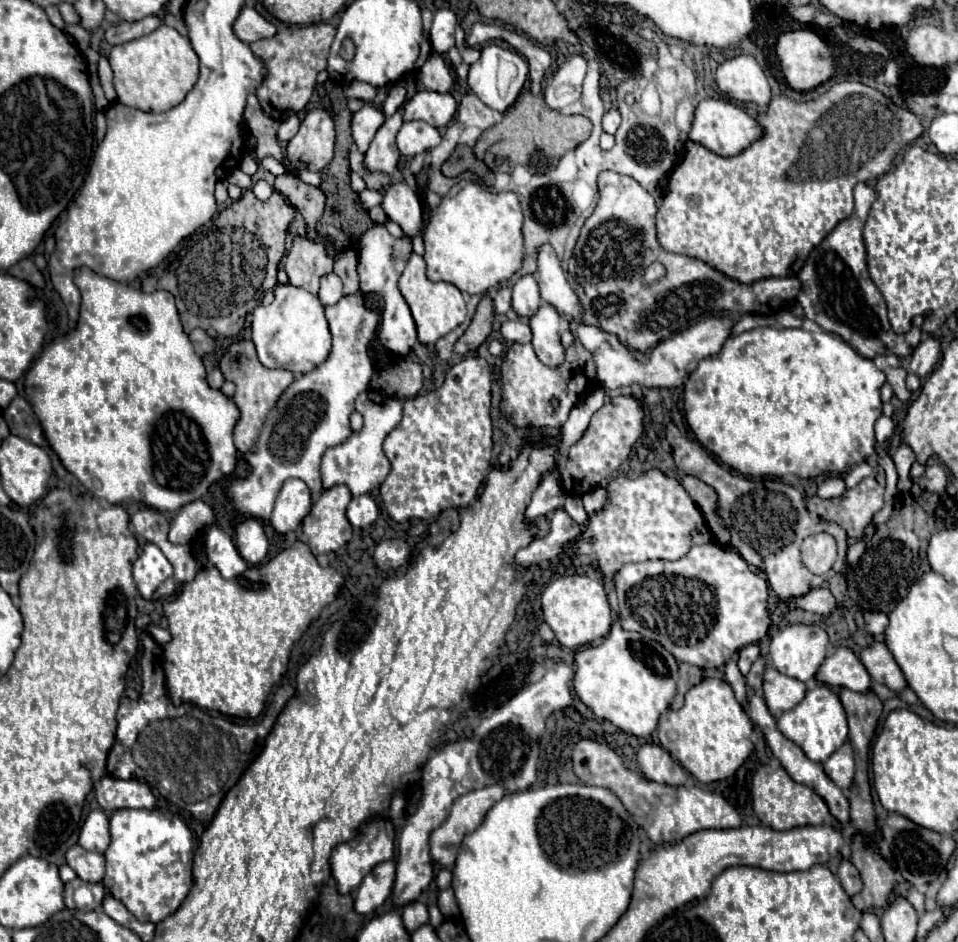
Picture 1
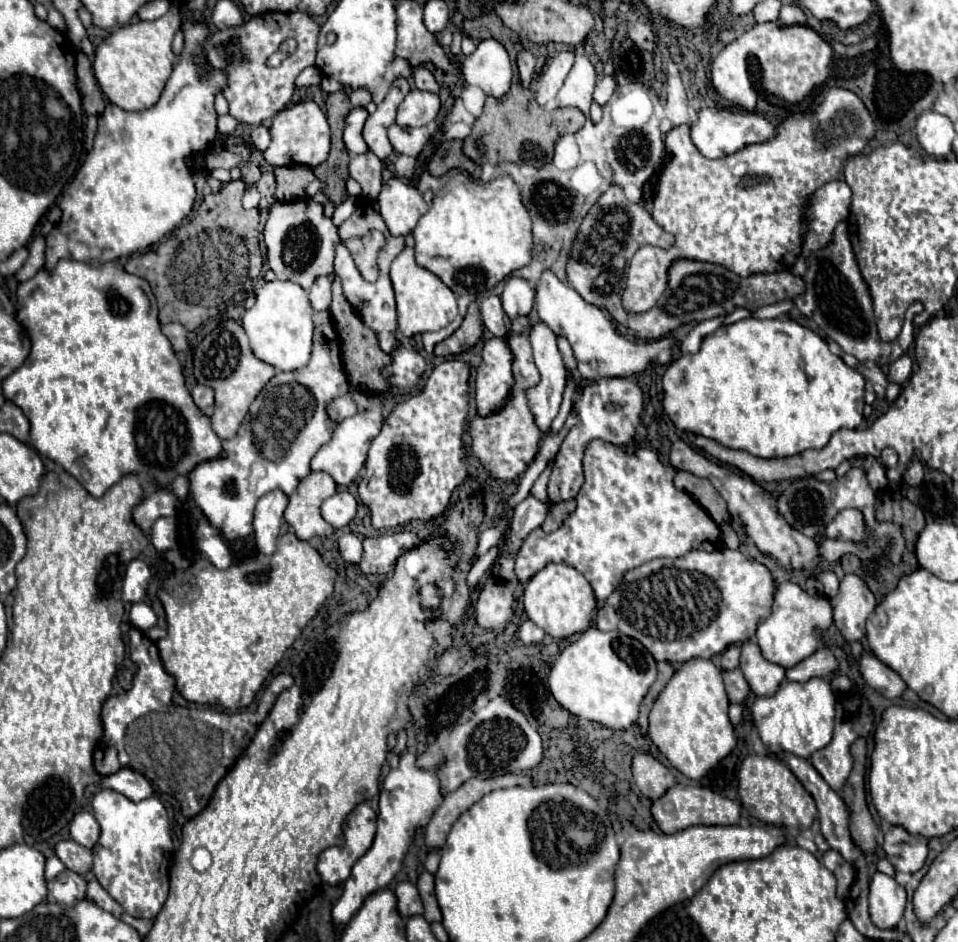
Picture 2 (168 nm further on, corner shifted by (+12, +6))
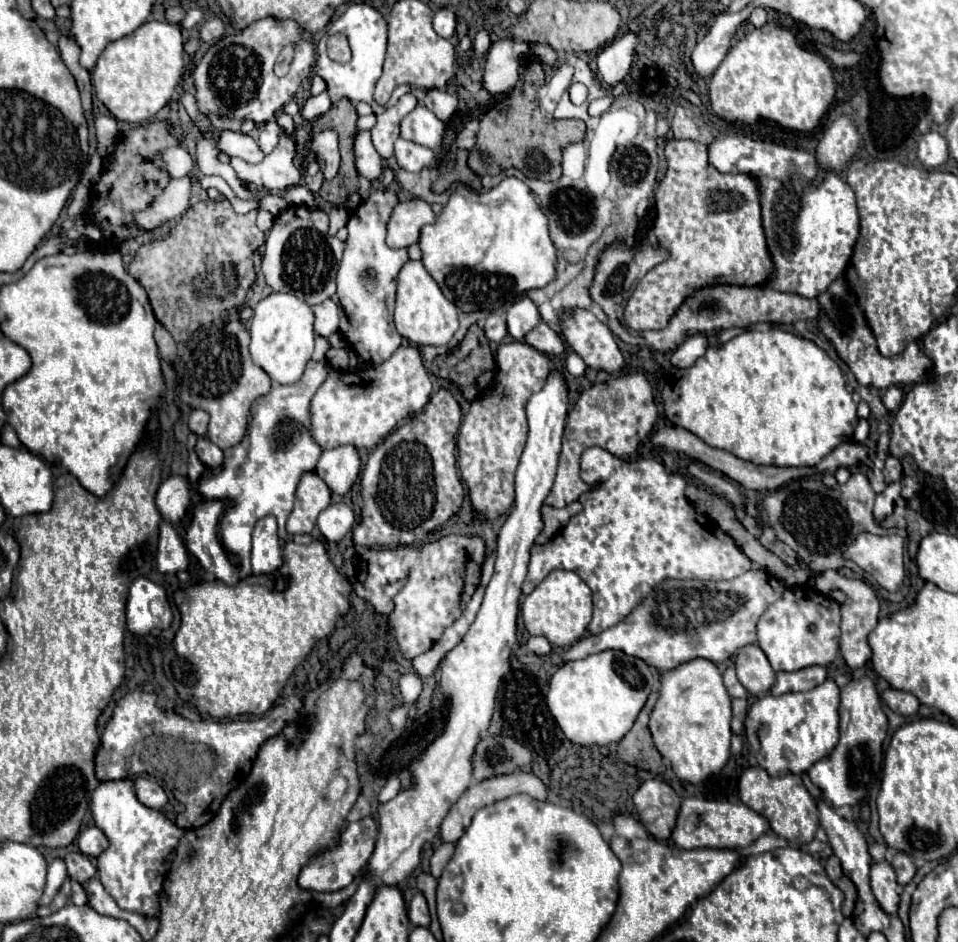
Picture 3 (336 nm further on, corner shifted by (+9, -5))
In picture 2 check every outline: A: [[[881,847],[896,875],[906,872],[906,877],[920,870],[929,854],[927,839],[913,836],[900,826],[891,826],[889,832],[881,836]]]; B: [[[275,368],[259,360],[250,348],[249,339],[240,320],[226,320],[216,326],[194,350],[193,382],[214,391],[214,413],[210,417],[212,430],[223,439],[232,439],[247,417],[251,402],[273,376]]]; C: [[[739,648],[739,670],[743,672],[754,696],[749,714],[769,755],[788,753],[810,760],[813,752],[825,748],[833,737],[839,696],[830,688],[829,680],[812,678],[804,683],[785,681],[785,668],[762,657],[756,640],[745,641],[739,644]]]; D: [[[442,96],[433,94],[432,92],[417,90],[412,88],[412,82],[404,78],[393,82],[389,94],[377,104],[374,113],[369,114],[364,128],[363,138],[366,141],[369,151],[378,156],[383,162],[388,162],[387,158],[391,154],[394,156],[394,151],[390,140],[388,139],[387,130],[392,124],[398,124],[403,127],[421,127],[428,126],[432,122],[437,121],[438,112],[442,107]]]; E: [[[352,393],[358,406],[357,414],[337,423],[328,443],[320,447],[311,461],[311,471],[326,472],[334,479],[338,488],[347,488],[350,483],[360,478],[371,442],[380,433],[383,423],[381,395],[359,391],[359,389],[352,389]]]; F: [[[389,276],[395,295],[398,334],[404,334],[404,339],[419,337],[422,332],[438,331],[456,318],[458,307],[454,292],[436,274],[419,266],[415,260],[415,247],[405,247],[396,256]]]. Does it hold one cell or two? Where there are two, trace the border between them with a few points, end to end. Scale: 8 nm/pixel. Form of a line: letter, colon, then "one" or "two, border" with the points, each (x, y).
A: one
B: one
C: two, border (784, 681), (772, 693), (754, 697)
D: two, border (412, 88), (397, 107), (395, 123)
E: one
F: one

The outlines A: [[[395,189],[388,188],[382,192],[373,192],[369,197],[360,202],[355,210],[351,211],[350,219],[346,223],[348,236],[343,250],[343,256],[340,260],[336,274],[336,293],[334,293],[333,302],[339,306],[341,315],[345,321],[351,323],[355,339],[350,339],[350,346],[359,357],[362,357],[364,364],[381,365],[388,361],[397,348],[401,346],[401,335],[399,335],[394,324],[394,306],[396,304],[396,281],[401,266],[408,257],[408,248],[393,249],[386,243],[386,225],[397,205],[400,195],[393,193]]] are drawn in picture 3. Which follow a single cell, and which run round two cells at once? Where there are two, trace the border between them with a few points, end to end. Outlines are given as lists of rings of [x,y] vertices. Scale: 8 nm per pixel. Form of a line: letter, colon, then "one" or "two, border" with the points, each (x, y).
A: one

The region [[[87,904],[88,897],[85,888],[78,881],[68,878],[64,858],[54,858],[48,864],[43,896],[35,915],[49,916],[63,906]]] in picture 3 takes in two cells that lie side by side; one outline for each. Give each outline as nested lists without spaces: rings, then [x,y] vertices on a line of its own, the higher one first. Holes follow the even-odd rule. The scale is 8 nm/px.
[[[63,857],[54,858],[48,864],[46,882],[43,896],[40,899],[40,906],[49,906],[53,902],[58,891],[65,884],[68,878],[67,868]]]
[[[67,878],[65,884],[54,897],[53,902],[49,906],[40,906],[36,912],[36,916],[49,916],[56,913],[58,909],[67,905],[87,905],[88,897],[84,886],[78,881]]]

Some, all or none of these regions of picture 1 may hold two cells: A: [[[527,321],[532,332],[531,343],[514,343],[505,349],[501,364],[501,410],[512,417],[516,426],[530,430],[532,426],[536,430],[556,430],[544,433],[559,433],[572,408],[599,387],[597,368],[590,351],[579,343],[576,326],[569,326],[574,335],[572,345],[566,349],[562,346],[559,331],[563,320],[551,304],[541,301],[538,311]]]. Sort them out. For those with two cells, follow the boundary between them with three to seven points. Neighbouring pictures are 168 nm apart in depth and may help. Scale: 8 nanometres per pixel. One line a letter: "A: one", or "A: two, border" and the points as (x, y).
A: two, border (531, 343), (535, 354), (546, 365), (550, 366), (559, 364), (563, 359), (565, 349)

